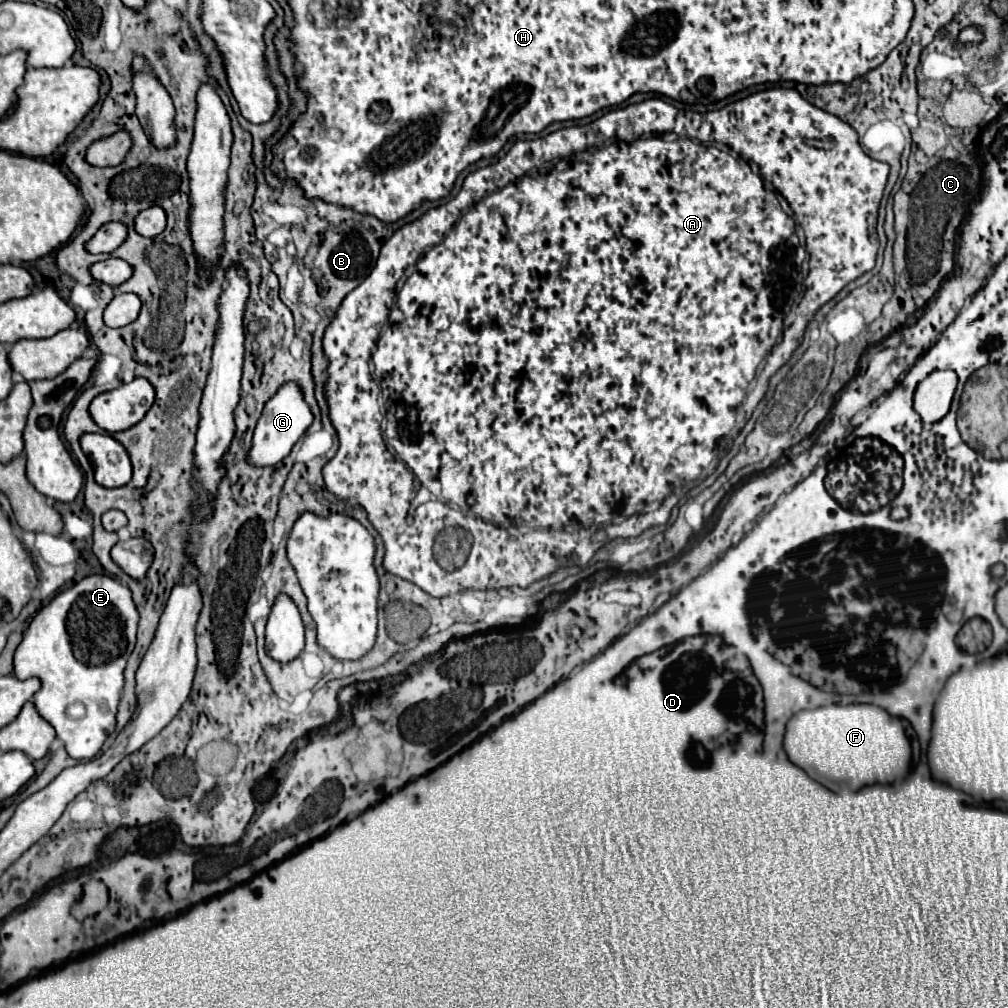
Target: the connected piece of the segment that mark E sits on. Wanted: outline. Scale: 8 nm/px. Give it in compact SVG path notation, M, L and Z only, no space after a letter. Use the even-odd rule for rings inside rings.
M90 575L90 577L84 577L82 581L74 583L70 589L60 591L48 605L44 605L44 607L36 613L36 617L32 619L32 623L28 625L28 629L26 629L26 633L24 633L24 639L22 639L22 643L18 645L18 649L16 649L16 655L14 655L14 675L16 675L18 679L38 677L38 679L42 681L42 689L32 697L32 701L34 701L38 713L56 729L58 739L64 741L68 755L74 757L74 759L92 759L92 757L100 751L106 735L108 735L110 731L114 731L114 717L116 717L120 693L122 693L122 687L124 687L124 667L126 667L126 661L128 661L128 657L130 657L130 653L132 653L132 649L134 649L134 643L136 643L136 623L138 623L138 611L136 611L136 605L134 605L134 601L132 601L130 589L128 589L126 585L122 585L122 583L118 583L118 581L116 581L114 577L110 577L110 575ZM76 705L78 705L80 709L84 709L84 711L78 711L78 713L76 713L76 709L74 709Z

